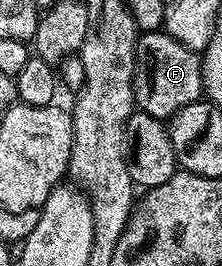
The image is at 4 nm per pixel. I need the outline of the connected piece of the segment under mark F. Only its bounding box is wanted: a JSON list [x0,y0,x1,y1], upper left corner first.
[133,30,205,121]

